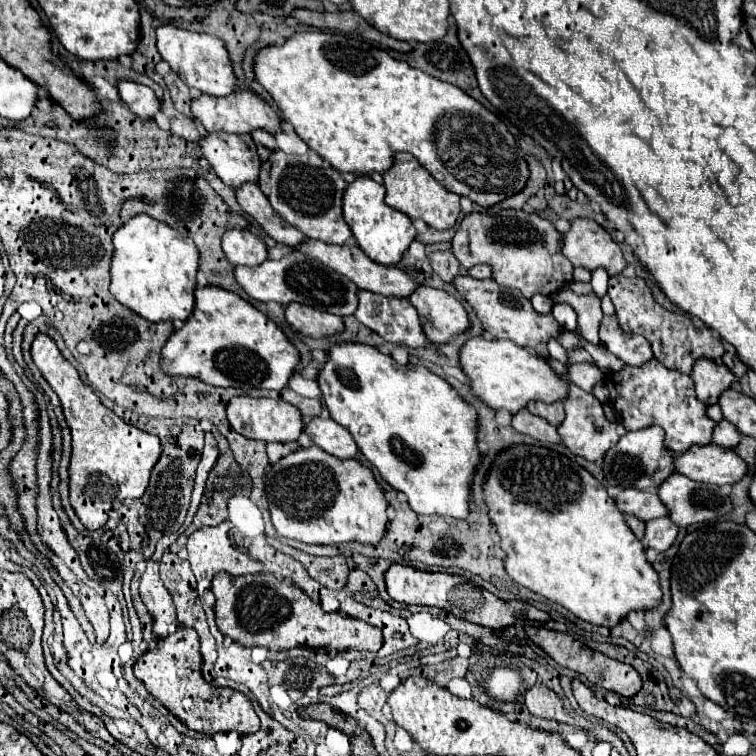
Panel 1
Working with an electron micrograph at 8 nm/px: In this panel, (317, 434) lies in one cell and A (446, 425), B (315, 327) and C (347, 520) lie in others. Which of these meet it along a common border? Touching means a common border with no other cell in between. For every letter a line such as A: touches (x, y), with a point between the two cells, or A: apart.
A: touches (346, 429)
B: apart
C: touches (332, 454)

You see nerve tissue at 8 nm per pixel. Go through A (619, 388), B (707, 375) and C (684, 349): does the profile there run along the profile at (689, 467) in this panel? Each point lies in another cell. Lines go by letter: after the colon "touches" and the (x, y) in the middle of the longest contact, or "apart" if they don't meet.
A: touches (691, 447)
B: apart
C: apart

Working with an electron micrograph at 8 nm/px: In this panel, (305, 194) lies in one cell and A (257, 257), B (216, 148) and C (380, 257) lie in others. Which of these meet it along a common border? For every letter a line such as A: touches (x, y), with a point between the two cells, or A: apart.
A: apart
B: touches (258, 172)
C: touches (343, 213)

